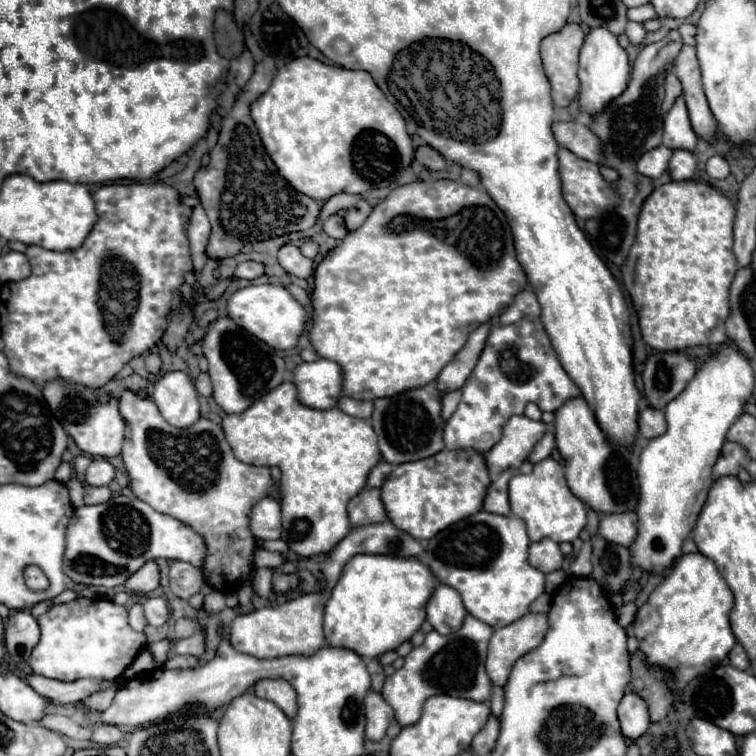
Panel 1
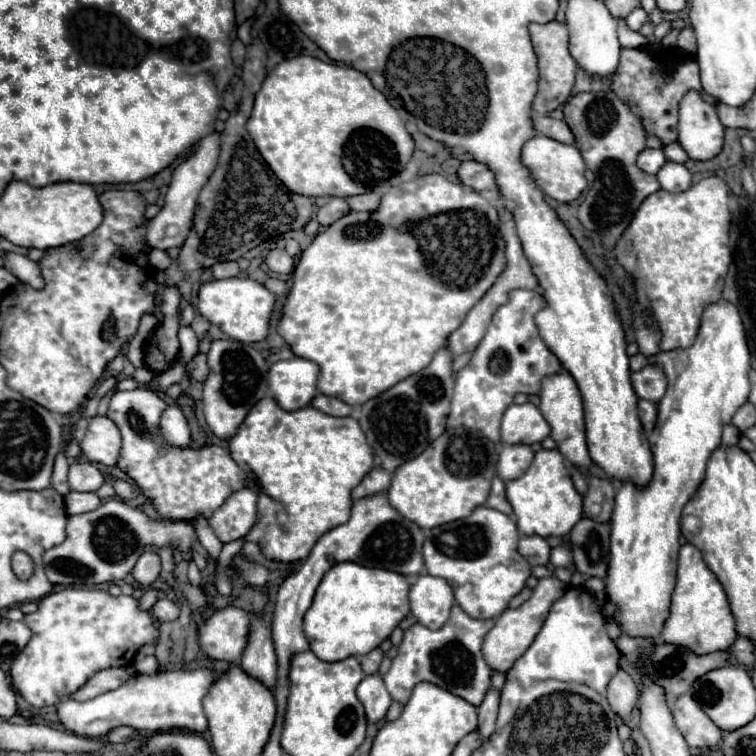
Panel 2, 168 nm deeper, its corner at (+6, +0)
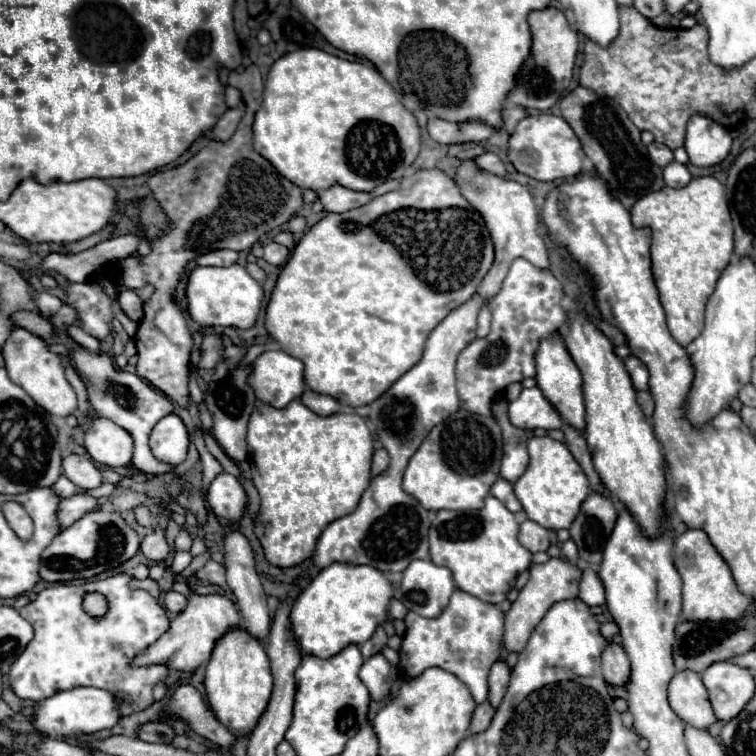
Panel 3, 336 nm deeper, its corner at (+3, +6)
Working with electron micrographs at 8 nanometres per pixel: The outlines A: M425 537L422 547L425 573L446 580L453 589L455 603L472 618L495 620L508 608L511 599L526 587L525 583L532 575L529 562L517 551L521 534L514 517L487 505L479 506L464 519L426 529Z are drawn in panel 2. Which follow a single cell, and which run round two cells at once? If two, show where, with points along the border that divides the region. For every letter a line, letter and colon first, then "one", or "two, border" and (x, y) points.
A: one

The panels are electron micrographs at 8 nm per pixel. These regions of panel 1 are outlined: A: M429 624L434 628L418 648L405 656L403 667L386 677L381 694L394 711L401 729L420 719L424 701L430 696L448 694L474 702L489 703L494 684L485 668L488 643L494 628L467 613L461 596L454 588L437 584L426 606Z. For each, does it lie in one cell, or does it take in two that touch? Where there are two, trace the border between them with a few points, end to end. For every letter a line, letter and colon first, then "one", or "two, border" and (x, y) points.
A: two, border (468, 613), (455, 631), (443, 635), (433, 629)

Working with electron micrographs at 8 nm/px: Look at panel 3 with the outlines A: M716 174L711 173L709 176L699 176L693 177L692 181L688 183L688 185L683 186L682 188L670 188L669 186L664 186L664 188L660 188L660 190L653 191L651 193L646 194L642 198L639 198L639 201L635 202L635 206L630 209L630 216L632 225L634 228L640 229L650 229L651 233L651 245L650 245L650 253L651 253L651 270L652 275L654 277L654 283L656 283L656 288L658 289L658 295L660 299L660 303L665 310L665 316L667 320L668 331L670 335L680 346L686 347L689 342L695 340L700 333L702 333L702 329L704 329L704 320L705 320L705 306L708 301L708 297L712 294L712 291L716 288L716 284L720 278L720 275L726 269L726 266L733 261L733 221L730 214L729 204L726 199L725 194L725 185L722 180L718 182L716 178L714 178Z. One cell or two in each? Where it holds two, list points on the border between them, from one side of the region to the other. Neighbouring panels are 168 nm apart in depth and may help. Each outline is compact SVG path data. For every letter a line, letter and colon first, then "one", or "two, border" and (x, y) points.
A: one

